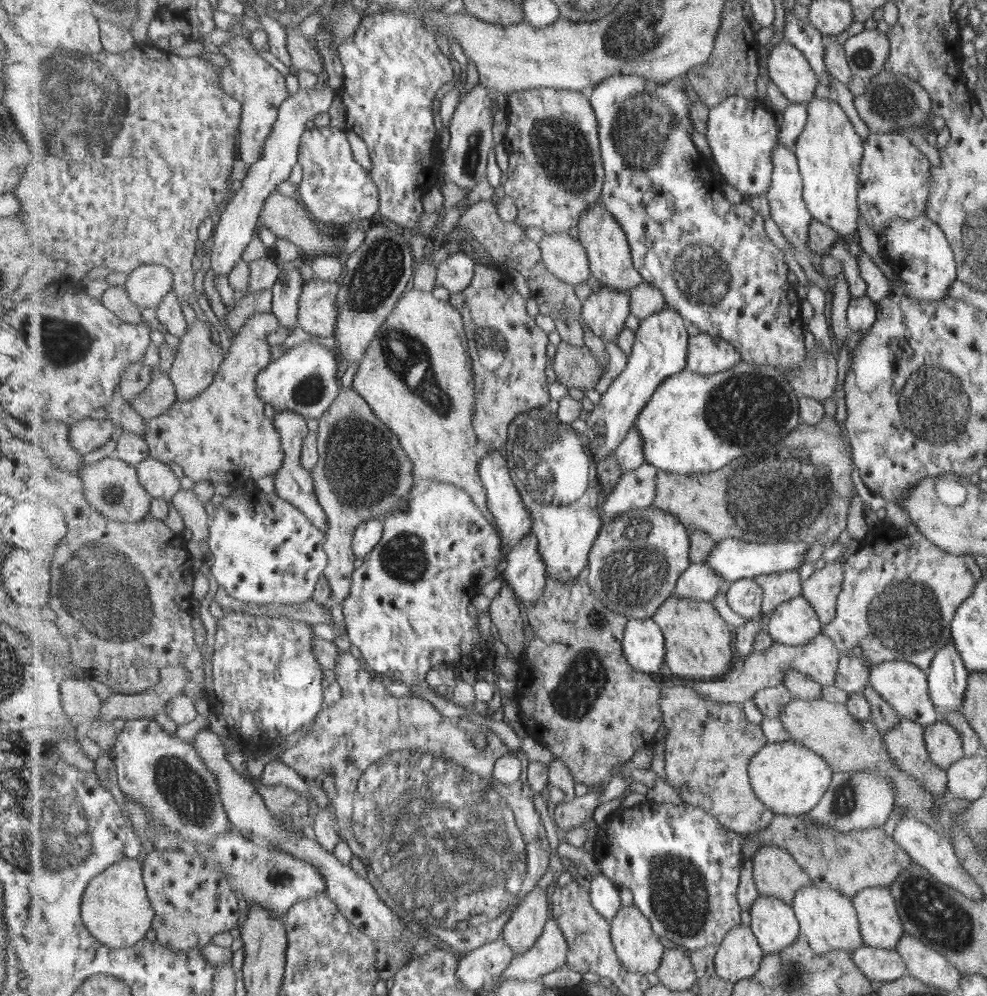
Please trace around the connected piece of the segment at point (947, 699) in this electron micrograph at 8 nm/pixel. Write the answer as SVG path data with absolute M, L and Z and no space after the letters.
M948 637L947 642L934 654L930 668L925 672L929 683L930 698L942 722L953 712L960 710L965 696L969 672L958 648Z

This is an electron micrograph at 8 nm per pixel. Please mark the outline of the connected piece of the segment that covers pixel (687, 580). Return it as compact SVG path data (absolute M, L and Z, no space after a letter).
M691 563L690 568L679 579L673 596L712 602L723 584L725 584L725 578L721 578L711 566Z

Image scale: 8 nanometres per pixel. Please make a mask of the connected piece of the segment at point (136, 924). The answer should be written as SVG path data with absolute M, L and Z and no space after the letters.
M125 858L90 883L83 896L83 922L90 933L112 949L134 947L152 929L155 907L144 879L144 864Z

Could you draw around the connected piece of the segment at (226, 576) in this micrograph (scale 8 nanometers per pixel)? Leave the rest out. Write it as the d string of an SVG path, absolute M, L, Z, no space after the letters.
M250 486L244 495L230 494L226 500L214 507L210 522L208 548L214 563L211 566L213 585L221 585L233 598L244 603L289 609L295 603L311 600L319 578L328 565L326 533L311 522L294 503L287 502L275 491L262 493Z

